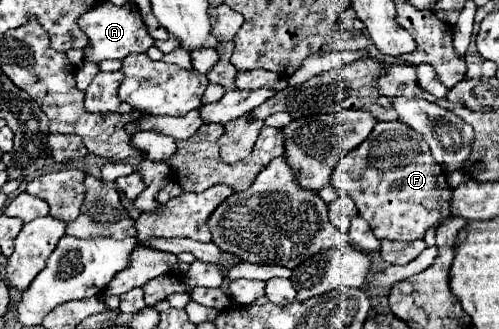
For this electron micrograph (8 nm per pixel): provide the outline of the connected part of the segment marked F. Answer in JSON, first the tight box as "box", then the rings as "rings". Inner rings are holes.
{"box":[332,121,452,241],"rings":[[[402,121],[376,123],[362,145],[346,153],[332,171],[332,185],[338,193],[354,199],[358,213],[368,221],[378,239],[414,241],[424,239],[430,227],[438,229],[450,217],[452,187],[444,179],[444,169],[434,161],[428,143]]]}

